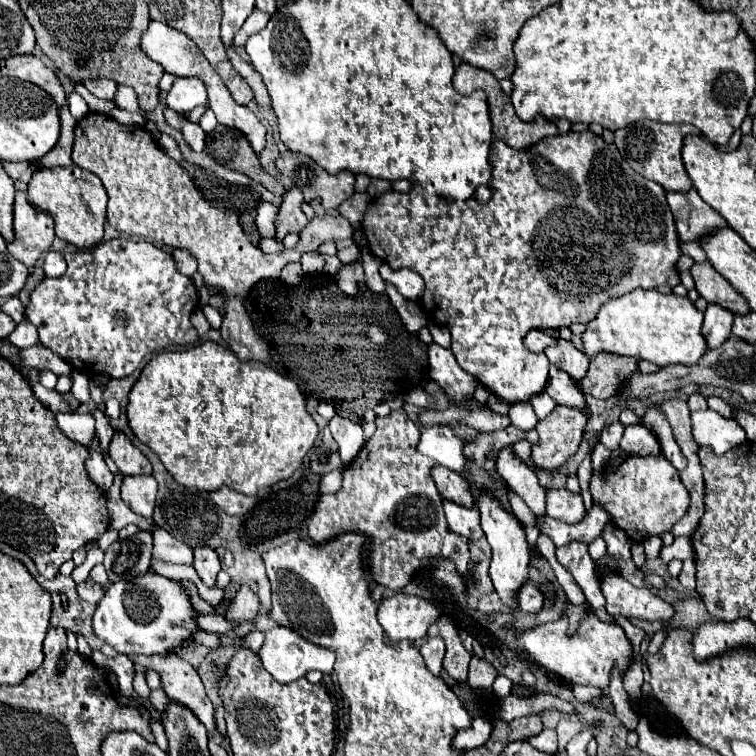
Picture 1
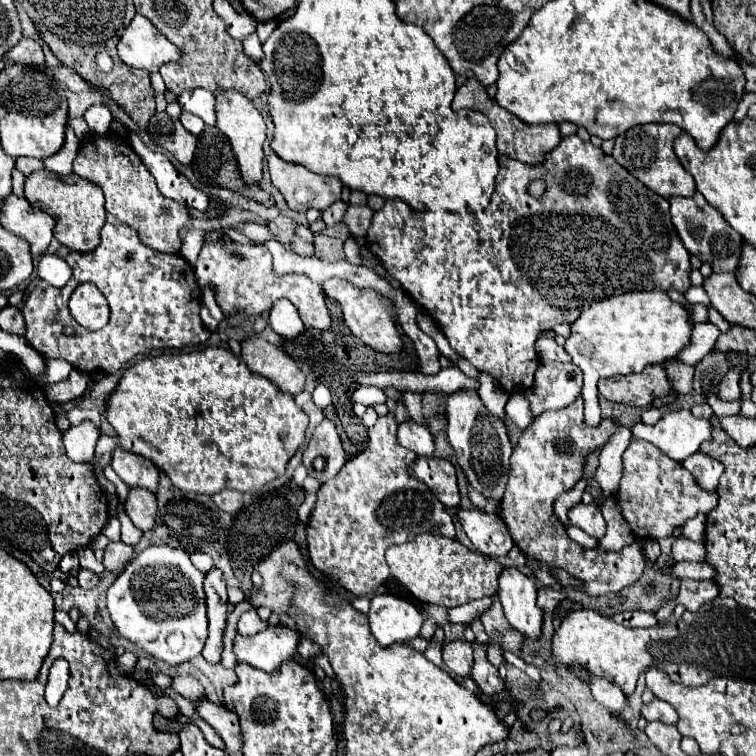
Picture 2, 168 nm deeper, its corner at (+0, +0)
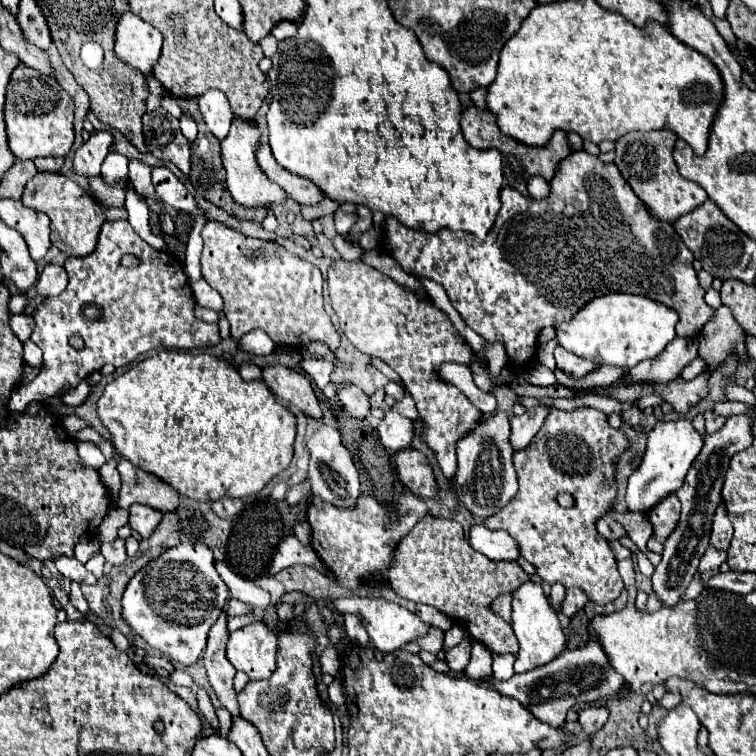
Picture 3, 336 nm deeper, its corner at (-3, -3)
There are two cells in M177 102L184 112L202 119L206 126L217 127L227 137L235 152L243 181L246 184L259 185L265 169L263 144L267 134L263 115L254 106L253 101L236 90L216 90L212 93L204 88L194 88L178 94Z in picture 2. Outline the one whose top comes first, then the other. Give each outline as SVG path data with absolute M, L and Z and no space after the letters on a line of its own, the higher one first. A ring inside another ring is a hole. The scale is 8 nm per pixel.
M194 88L178 94L177 102L184 112L205 121L206 126L216 125L215 100L213 93L204 88Z
M216 90L213 91L215 100L216 125L223 135L227 137L235 152L239 173L246 184L259 185L265 169L266 157L263 153L263 144L267 138L266 123L263 115L254 106L253 101L245 98L243 94L236 90Z

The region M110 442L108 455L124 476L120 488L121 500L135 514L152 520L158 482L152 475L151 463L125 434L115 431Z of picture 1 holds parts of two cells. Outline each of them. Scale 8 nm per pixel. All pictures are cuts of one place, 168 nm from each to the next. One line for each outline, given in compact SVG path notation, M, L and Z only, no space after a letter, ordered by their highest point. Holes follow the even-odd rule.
M115 431L110 442L108 455L124 477L152 475L151 463L129 437Z
M153 475L122 478L121 500L135 514L152 520L158 494L158 482Z

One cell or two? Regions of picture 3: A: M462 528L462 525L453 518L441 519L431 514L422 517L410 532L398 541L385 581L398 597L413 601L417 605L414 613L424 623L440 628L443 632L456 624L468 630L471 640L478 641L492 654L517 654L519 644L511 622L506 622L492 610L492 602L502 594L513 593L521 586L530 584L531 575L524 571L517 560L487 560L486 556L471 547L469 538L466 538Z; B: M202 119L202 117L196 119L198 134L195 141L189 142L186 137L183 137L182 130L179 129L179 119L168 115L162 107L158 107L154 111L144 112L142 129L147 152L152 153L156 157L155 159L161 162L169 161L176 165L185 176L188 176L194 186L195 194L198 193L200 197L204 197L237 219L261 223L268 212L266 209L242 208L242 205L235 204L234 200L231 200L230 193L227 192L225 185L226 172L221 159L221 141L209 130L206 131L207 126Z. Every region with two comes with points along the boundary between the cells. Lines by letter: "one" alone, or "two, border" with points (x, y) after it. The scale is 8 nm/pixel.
A: two, border (416, 604), (421, 602), (434, 606), (454, 623)
B: two, border (191, 142), (190, 170), (188, 175)

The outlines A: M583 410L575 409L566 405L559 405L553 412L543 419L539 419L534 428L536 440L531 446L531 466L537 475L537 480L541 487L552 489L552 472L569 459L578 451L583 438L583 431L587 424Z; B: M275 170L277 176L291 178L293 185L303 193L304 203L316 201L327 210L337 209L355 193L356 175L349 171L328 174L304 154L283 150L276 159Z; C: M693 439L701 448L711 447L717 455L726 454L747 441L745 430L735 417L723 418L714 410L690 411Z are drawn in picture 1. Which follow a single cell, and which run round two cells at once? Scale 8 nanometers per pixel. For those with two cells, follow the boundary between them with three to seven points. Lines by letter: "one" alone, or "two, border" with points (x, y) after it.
A: one
B: one
C: one

